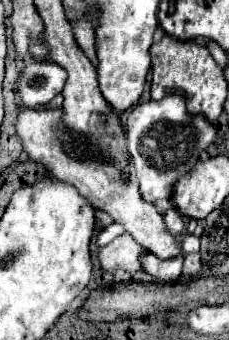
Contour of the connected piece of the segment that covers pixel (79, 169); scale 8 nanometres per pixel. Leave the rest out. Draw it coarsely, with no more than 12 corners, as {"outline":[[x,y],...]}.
{"outline":[[18,107],[28,157],[160,259],[182,253],[136,179],[66,151],[62,109]]}

